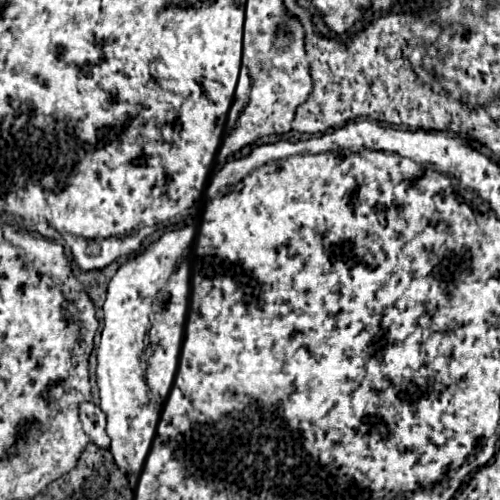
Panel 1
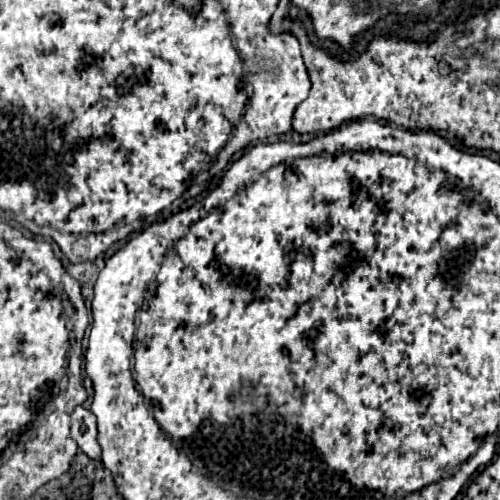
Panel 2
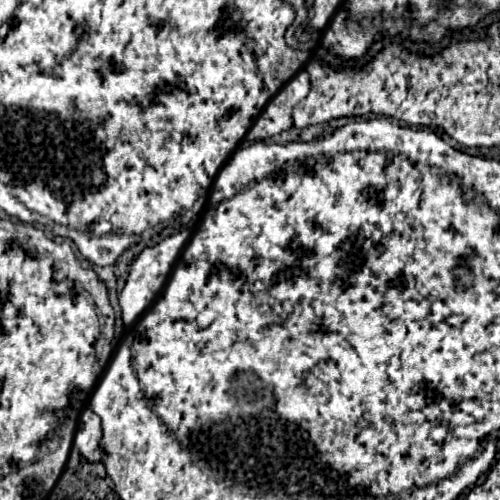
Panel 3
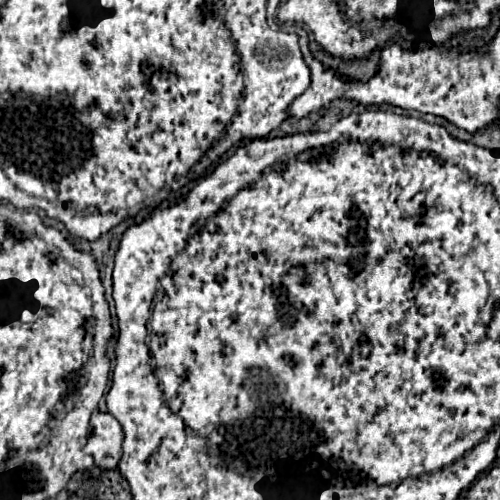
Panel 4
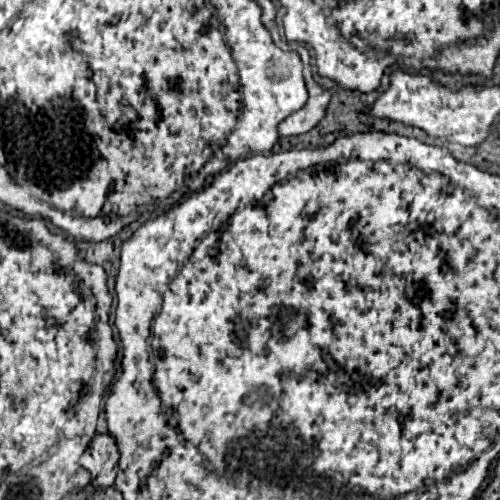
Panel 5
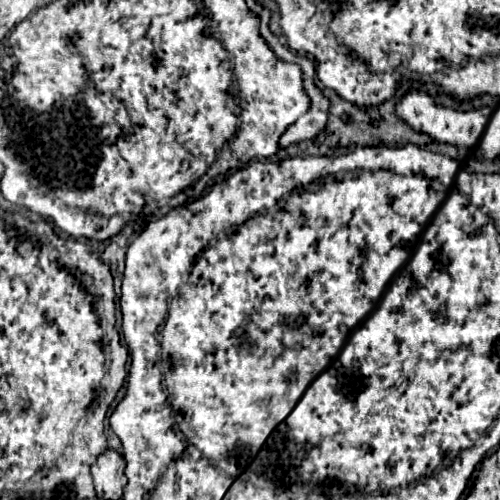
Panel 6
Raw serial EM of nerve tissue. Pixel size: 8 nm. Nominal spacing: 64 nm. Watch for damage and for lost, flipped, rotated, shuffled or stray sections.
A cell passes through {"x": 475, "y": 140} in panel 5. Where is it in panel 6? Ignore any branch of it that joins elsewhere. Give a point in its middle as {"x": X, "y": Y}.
{"x": 465, "y": 129}

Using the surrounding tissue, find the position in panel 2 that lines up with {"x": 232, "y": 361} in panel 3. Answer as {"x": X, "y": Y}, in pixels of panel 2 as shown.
{"x": 234, "y": 367}

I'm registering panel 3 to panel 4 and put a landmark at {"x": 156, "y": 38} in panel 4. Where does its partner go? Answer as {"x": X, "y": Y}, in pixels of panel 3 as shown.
{"x": 172, "y": 57}

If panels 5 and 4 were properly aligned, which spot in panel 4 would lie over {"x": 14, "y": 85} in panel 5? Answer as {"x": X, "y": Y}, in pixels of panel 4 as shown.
{"x": 10, "y": 76}

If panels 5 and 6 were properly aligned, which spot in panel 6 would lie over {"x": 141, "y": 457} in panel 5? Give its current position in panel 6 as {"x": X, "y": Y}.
{"x": 148, "y": 462}

